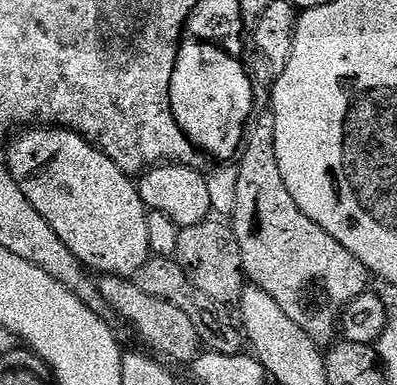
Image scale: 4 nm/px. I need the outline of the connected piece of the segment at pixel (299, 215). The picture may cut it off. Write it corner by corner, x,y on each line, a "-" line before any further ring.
258,113
248,123
243,153
240,155
237,171
237,187
235,188
235,208
231,215
233,235
239,244
241,253
241,269
252,285
257,286
279,304
279,308
287,314
311,340
318,344
329,344
338,337
341,313
361,294
366,293
365,265
355,257
335,236
331,236
319,224
315,224
295,204
283,176
279,172
279,160
275,156
275,136
273,135
272,113

